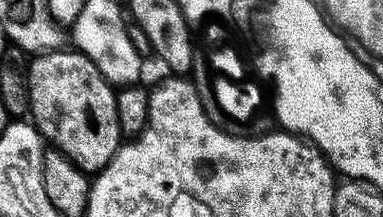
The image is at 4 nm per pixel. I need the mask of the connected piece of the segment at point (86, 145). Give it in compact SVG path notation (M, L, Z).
M49 51L31 58L28 65L28 107L31 124L36 126L40 136L51 148L68 157L83 173L95 175L105 169L112 157L117 156L122 140L118 123L117 90L109 85L102 71L98 71L89 57L79 51Z

